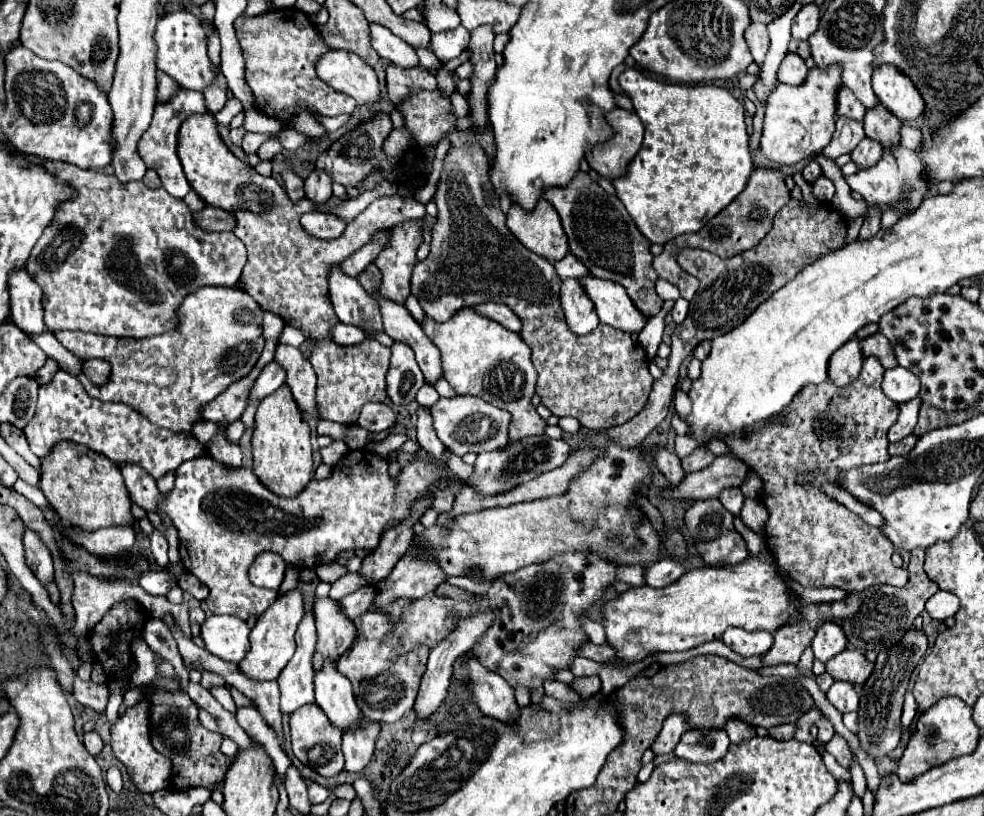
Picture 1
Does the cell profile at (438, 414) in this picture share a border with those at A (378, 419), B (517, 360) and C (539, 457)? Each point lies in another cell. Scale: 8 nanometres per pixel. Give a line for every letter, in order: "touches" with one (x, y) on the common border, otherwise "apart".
A: apart
B: touches (495, 406)
C: touches (493, 449)

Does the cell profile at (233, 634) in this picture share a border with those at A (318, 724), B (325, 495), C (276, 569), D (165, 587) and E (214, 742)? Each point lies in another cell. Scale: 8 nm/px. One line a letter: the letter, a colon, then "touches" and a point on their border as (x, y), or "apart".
A: apart
B: touches (230, 614)
C: apart
D: apart
E: apart

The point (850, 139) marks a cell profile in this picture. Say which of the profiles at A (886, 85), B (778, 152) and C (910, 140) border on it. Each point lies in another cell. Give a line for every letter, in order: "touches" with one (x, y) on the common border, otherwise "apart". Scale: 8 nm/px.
A: apart
B: touches (831, 135)
C: apart

